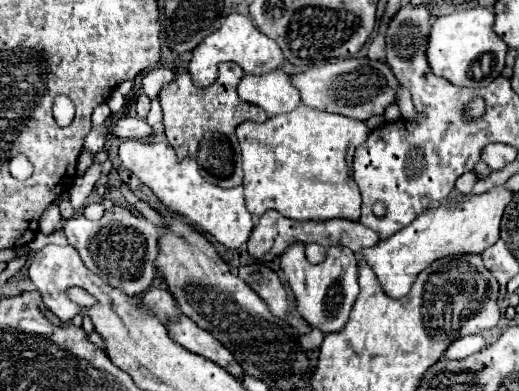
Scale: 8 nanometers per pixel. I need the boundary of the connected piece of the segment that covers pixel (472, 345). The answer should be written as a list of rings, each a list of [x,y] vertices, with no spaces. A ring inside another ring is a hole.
[[[472,334],[472,336],[466,336],[466,338],[460,338],[456,340],[448,350],[446,350],[446,358],[450,360],[456,360],[456,358],[466,358],[470,354],[476,354],[480,352],[482,348],[486,346],[486,340],[482,334]]]

